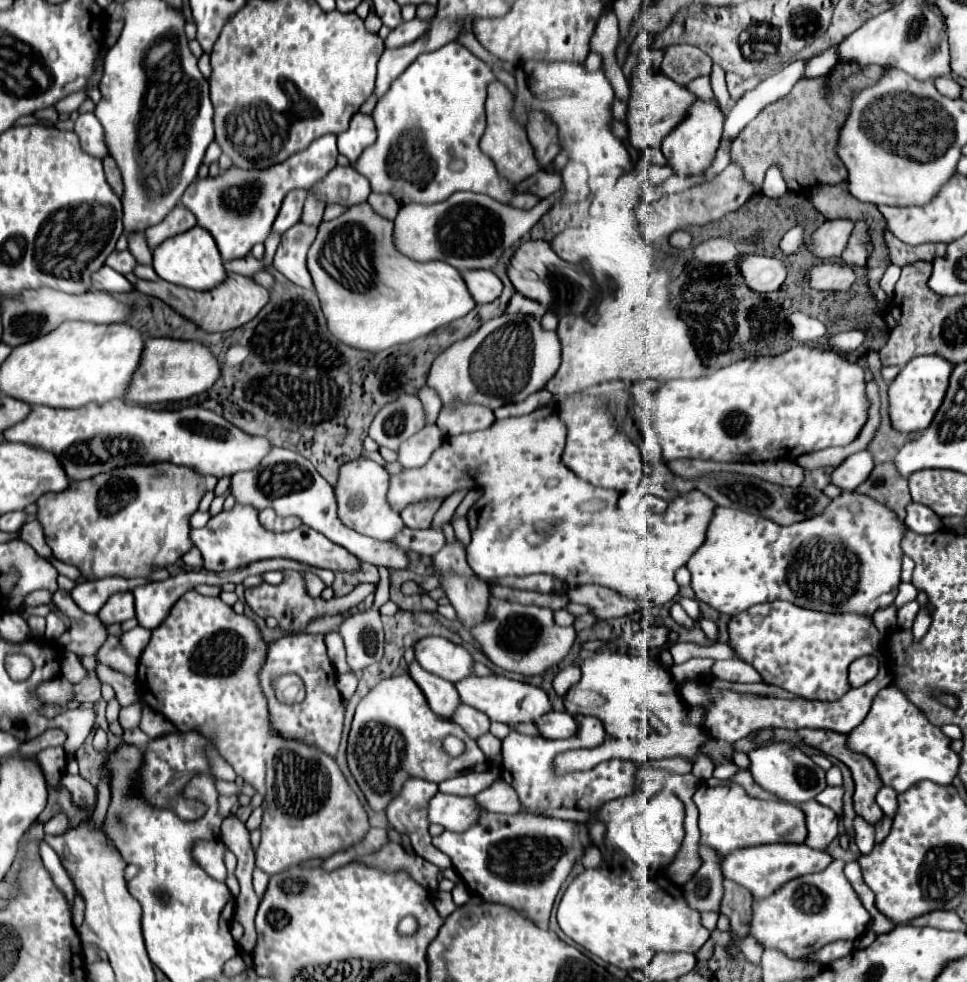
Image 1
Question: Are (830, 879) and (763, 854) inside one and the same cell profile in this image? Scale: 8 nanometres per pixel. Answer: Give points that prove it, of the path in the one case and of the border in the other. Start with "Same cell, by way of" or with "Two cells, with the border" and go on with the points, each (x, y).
Two cells, with the border (753, 900), (769, 897), (771, 894), (774, 894), (774, 891), (782, 887), (784, 883), (796, 877), (825, 871), (826, 867), (835, 860)

